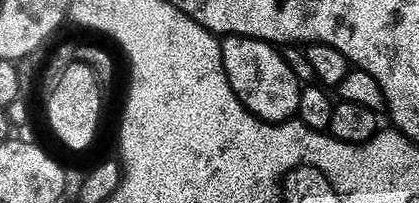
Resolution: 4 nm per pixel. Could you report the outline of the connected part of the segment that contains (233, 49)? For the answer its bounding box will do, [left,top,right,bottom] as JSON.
[221,36,299,124]

